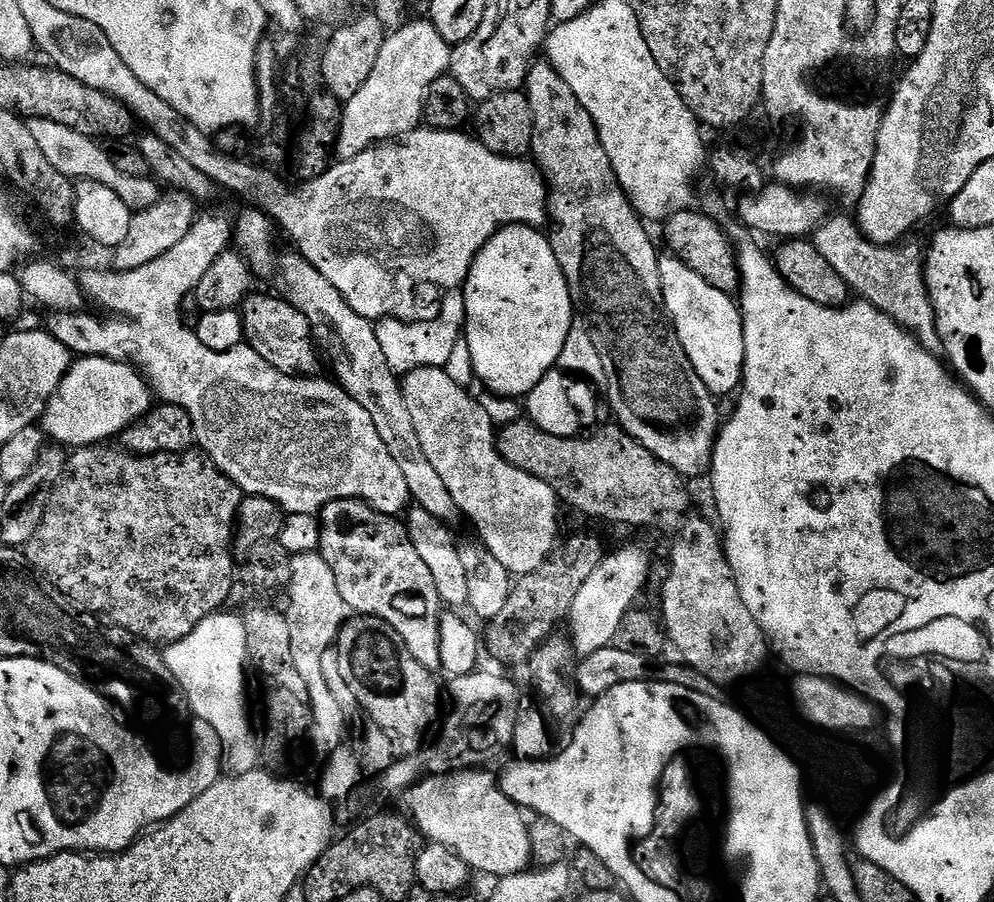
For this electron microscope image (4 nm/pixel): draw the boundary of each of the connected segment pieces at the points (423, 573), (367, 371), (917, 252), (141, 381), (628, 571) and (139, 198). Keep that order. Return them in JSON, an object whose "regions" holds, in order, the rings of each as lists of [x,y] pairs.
{"regions":[[[[335,500],[318,513],[320,522],[319,554],[326,558],[330,570],[334,570],[334,582],[338,582],[338,594],[342,594],[345,609],[362,616],[377,616],[386,621],[406,642],[406,650],[436,674],[440,666],[440,618],[442,605],[438,586],[434,586],[434,578],[426,562],[418,550],[414,550],[414,542],[408,536],[407,527],[397,517],[387,516],[374,510],[363,500]]],[[[248,206],[248,209],[240,217],[237,215],[234,220],[235,247],[240,255],[248,261],[249,268],[257,277],[272,276],[276,272],[276,284],[280,287],[279,295],[290,301],[298,310],[302,310],[302,314],[306,314],[312,327],[312,337],[316,339],[316,347],[322,353],[327,367],[328,364],[332,367],[333,374],[331,373],[331,375],[334,377],[335,383],[339,384],[346,394],[350,394],[350,398],[354,398],[354,402],[358,402],[358,406],[363,406],[370,413],[370,418],[374,421],[374,427],[378,429],[382,442],[386,442],[386,450],[390,450],[394,462],[398,462],[398,467],[402,470],[402,478],[406,478],[408,494],[414,501],[415,507],[426,510],[426,514],[434,514],[434,518],[438,518],[444,524],[455,525],[455,520],[461,519],[462,516],[460,507],[456,505],[454,498],[450,498],[450,490],[446,490],[438,470],[434,470],[434,466],[430,466],[430,458],[426,458],[426,450],[422,450],[422,442],[418,442],[418,433],[414,431],[414,421],[410,419],[410,410],[406,410],[404,389],[397,373],[390,370],[390,362],[386,362],[386,354],[382,354],[382,346],[378,342],[376,333],[376,324],[354,314],[354,310],[350,310],[350,306],[342,298],[342,294],[338,294],[338,290],[334,290],[334,286],[330,286],[330,282],[326,282],[326,278],[322,278],[322,274],[318,274],[315,266],[304,256],[289,250],[281,258],[280,265],[276,268],[276,244],[272,241],[272,228],[274,229],[274,224],[269,217],[265,216],[259,208]]],[[[829,215],[811,237],[813,246],[842,274],[853,293],[861,301],[874,305],[896,324],[913,333],[920,345],[933,354],[941,351],[940,336],[936,332],[936,311],[928,296],[928,283],[924,280],[922,248],[909,242],[875,244],[864,237],[864,231],[851,215]]],[[[101,356],[77,359],[62,378],[42,417],[42,427],[57,445],[69,449],[104,444],[119,437],[154,406],[154,393],[141,369]]],[[[640,544],[629,548],[620,548],[617,552],[609,551],[604,561],[590,574],[590,579],[578,590],[574,606],[566,621],[567,631],[577,657],[588,658],[595,651],[613,647],[618,626],[631,608],[637,607],[640,591],[648,584],[648,571],[652,568],[652,556]]],[[[28,120],[27,123],[39,149],[43,151],[43,157],[70,181],[89,180],[98,182],[98,186],[106,186],[106,190],[114,190],[114,194],[118,194],[118,198],[122,198],[122,202],[126,202],[133,213],[160,203],[161,185],[152,178],[133,178],[131,174],[122,174],[122,170],[118,170],[118,166],[110,162],[108,148],[101,141],[86,134],[78,134],[78,130],[70,130],[70,126],[62,126],[59,122]]]]}

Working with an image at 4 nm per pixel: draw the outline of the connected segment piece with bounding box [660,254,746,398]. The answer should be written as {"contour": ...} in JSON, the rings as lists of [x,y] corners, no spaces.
{"contour":[[[671,254],[661,255],[660,277],[664,310],[676,329],[682,350],[686,350],[686,358],[690,358],[698,378],[706,382],[706,386],[717,398],[728,396],[731,392],[733,395],[743,381],[746,358],[744,320],[740,316],[737,301],[727,292],[714,290],[706,278],[694,274],[690,266]]]}

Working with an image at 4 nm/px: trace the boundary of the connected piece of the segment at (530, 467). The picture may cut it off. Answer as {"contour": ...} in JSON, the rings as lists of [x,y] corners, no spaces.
{"contour":[[[525,418],[513,424],[505,424],[499,429],[496,449],[510,466],[526,470],[526,474],[546,482],[546,486],[556,492],[556,499],[561,505],[569,504],[574,511],[581,512],[584,516],[593,516],[596,520],[617,520],[618,523],[629,524],[632,528],[648,528],[652,523],[656,523],[660,528],[675,529],[690,512],[688,492],[684,489],[685,477],[666,466],[666,462],[654,458],[654,454],[650,454],[646,446],[639,444],[623,428],[599,428],[588,434],[593,436],[555,436],[546,434],[546,430]]]}

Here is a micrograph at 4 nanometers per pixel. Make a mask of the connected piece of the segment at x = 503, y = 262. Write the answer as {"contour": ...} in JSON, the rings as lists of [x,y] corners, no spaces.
{"contour":[[[511,224],[505,228],[499,228],[474,258],[468,279],[462,285],[462,291],[464,294],[464,331],[462,336],[466,344],[468,340],[468,356],[472,359],[472,368],[476,371],[477,378],[488,387],[485,389],[491,395],[509,398],[527,397],[528,393],[534,390],[534,386],[538,386],[538,382],[542,382],[545,374],[553,371],[559,365],[562,346],[566,346],[566,334],[570,334],[570,326],[574,319],[572,295],[568,289],[566,278],[562,274],[562,266],[558,266],[558,258],[552,249],[551,239],[541,229],[531,228],[528,224]]]}

